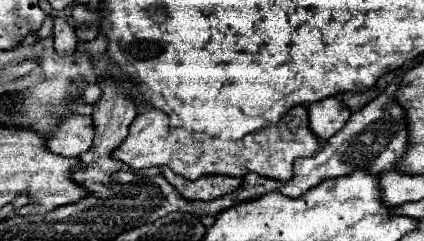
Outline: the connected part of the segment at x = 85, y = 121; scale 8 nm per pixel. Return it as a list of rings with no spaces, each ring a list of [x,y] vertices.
[[[66,116],[46,138],[46,148],[60,156],[80,156],[90,148],[92,138],[94,126],[90,116]]]

